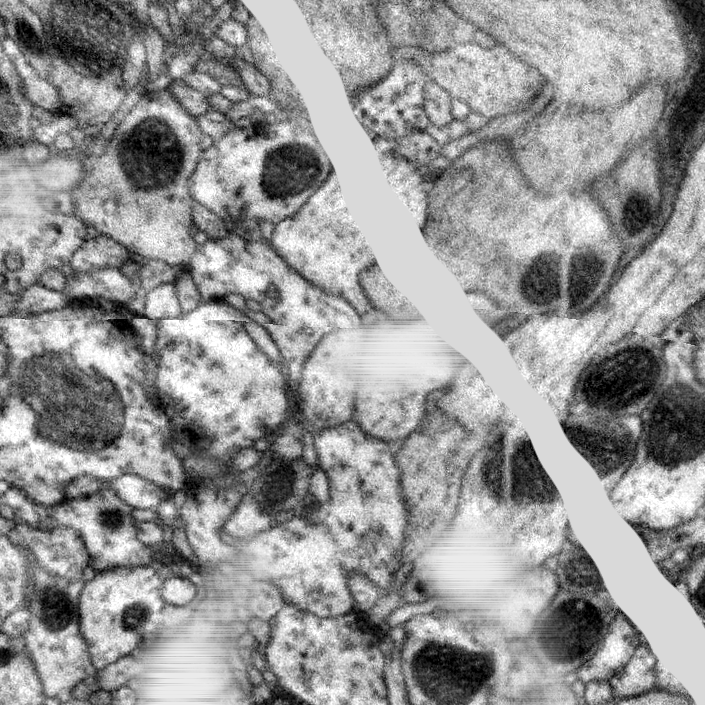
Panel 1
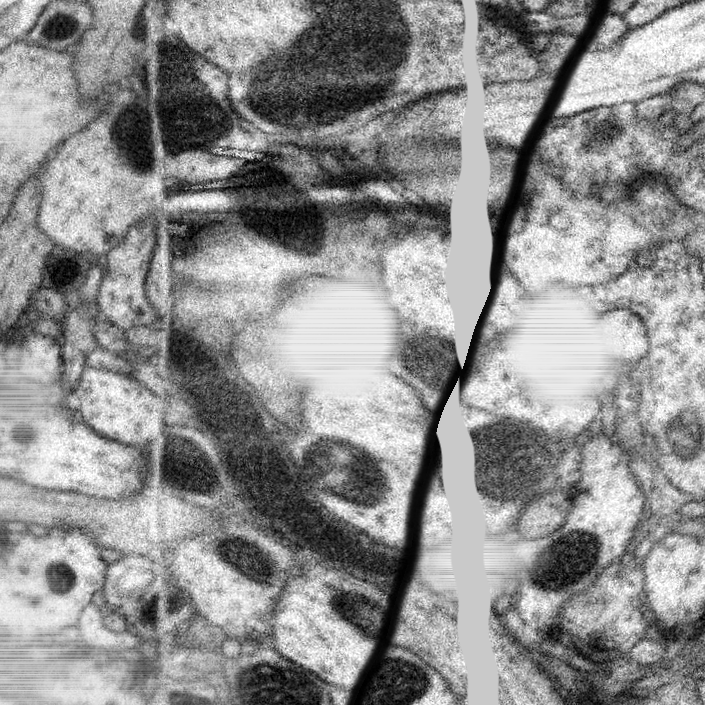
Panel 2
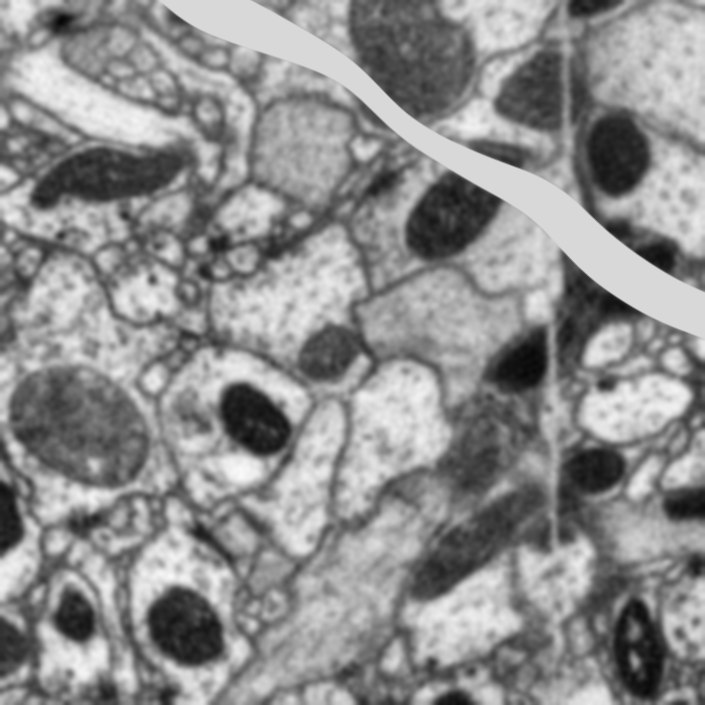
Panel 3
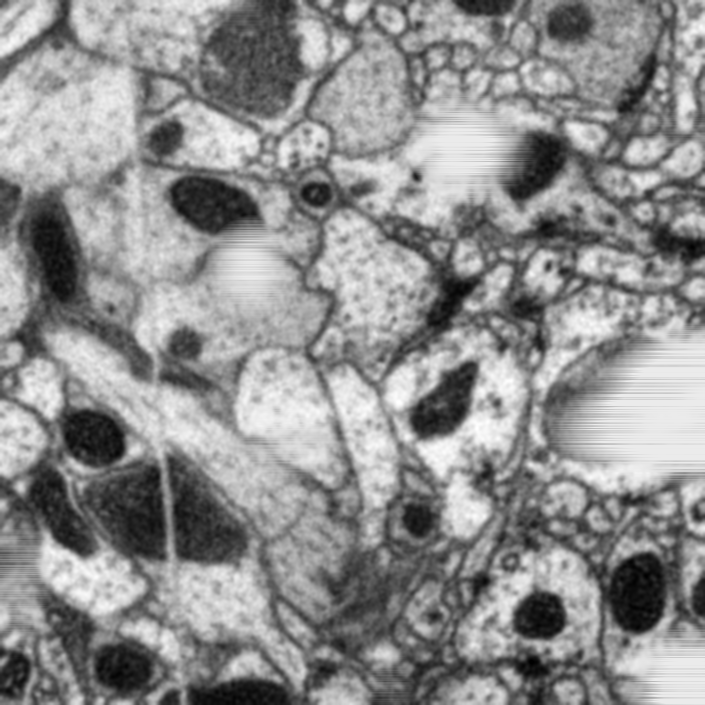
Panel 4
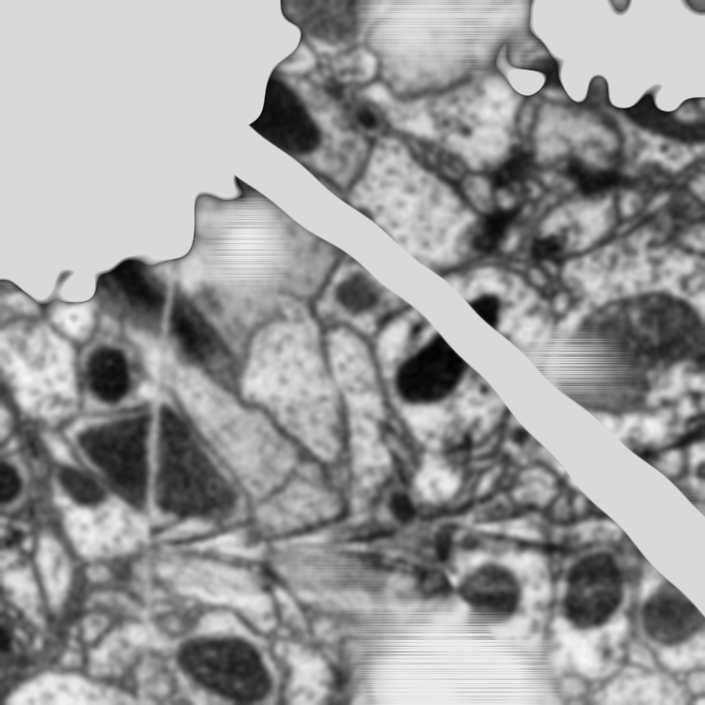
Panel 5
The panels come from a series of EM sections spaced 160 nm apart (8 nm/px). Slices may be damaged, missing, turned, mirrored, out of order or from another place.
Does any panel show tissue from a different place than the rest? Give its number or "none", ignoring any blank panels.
none

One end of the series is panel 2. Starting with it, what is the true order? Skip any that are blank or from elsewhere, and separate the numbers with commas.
2, 3, 5, 4, 1

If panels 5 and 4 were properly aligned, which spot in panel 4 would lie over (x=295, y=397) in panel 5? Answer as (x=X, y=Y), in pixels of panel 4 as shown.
(x=298, y=430)

